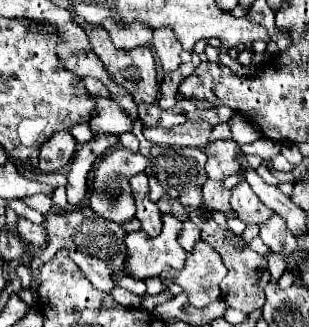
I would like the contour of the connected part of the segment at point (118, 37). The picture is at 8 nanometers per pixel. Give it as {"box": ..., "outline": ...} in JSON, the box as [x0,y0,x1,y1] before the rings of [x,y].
{"box":[105,22,149,50],"outline":[[[105,22],[105,30],[119,50],[133,50],[139,44],[149,44],[149,30],[141,26],[141,22],[133,22],[133,26],[113,26],[113,22]]]}

